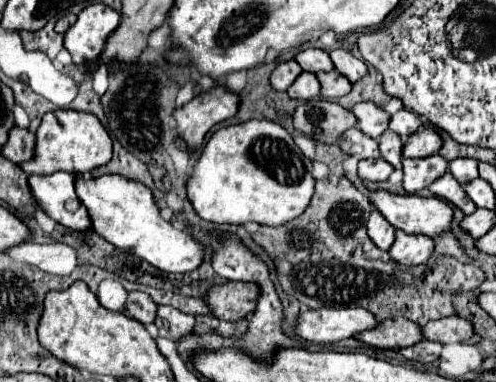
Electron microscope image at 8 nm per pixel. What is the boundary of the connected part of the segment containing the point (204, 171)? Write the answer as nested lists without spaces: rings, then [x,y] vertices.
[[[251,119],[215,131],[187,181],[187,197],[203,219],[233,225],[247,221],[271,227],[285,225],[305,213],[313,191],[313,161],[301,153],[279,123],[269,119]]]

